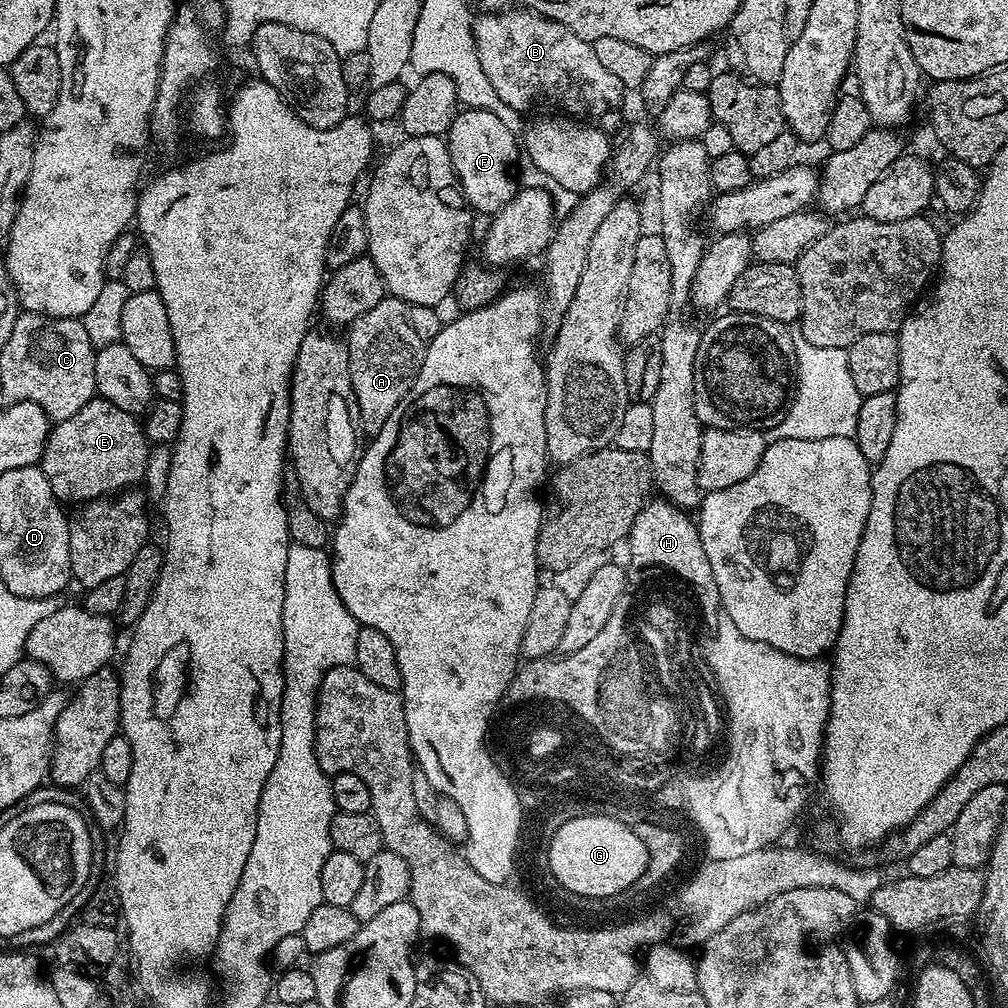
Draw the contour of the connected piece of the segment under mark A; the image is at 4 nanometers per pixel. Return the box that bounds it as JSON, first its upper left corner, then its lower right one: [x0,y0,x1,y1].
[347,294,426,425]

